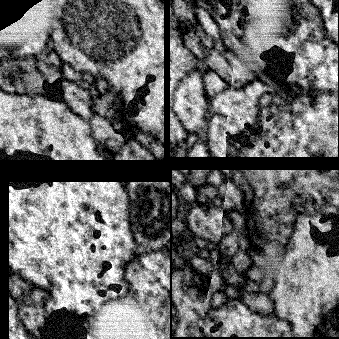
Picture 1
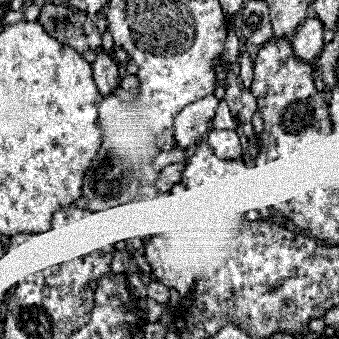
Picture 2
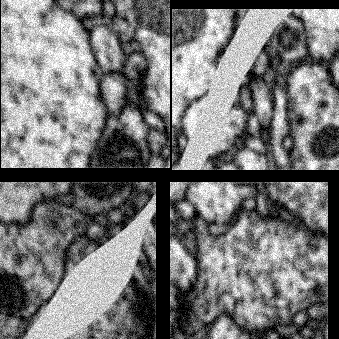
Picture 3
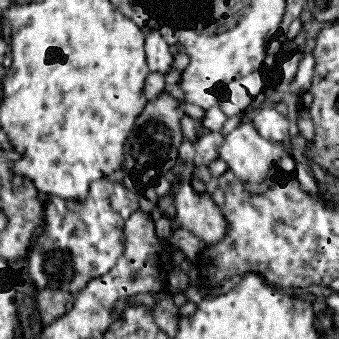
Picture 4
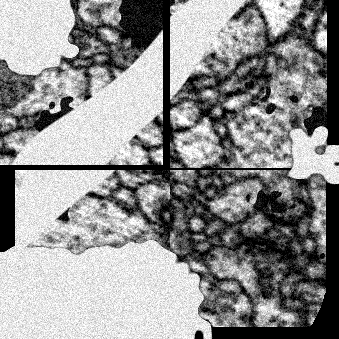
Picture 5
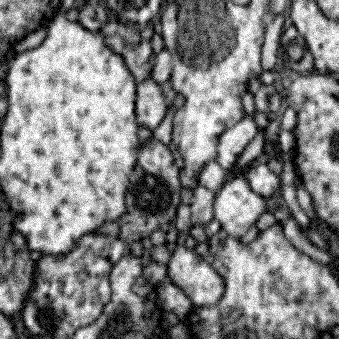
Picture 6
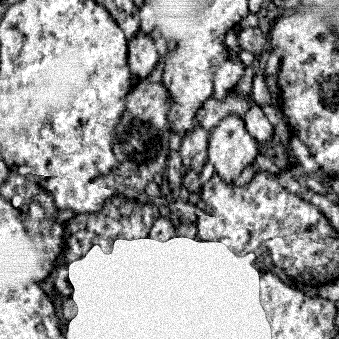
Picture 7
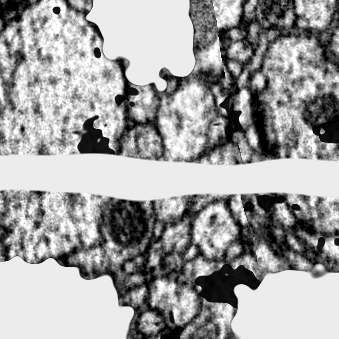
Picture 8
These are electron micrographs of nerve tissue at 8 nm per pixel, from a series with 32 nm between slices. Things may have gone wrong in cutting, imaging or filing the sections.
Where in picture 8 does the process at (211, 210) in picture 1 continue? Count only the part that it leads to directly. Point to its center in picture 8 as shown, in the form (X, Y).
(179, 306)

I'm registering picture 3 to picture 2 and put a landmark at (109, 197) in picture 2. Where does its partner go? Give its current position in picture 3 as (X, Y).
(102, 199)

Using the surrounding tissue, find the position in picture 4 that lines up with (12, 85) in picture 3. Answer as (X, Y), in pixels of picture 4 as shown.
(61, 86)

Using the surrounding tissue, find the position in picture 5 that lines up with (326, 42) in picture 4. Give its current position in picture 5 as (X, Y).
(91, 10)

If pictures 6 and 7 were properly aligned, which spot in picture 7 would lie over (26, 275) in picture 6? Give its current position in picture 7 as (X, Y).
(54, 237)

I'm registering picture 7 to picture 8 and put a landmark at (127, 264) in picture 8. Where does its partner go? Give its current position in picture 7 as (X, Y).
(149, 187)

